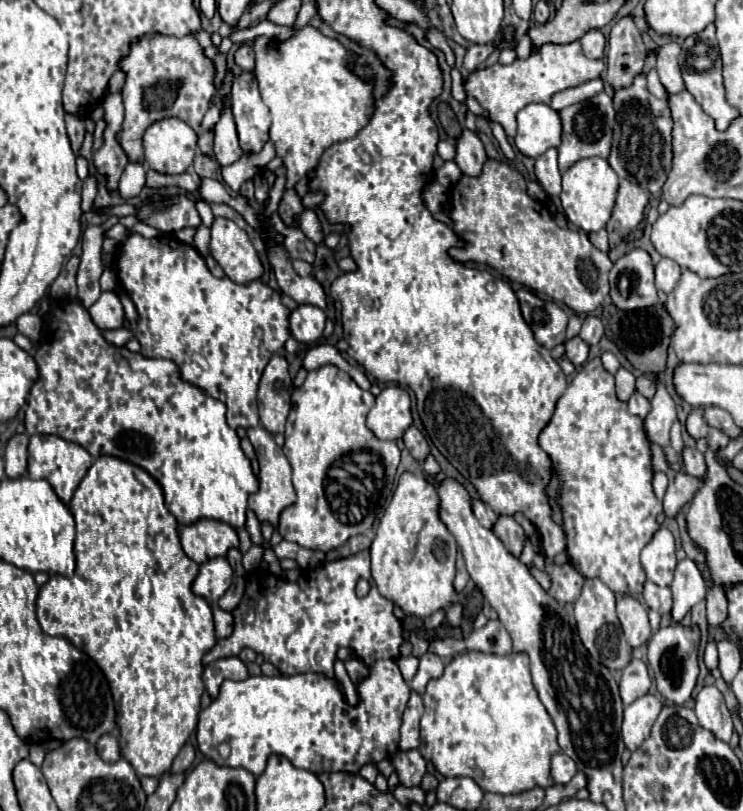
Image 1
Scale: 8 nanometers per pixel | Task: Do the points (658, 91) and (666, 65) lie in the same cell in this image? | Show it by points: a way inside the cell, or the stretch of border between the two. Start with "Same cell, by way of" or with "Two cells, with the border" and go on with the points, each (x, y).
Two cells, with the border (655, 68), (657, 70), (658, 76), (660, 77), (660, 80), (662, 81), (662, 84), (664, 85), (664, 88), (666, 89), (666, 92), (669, 95)

